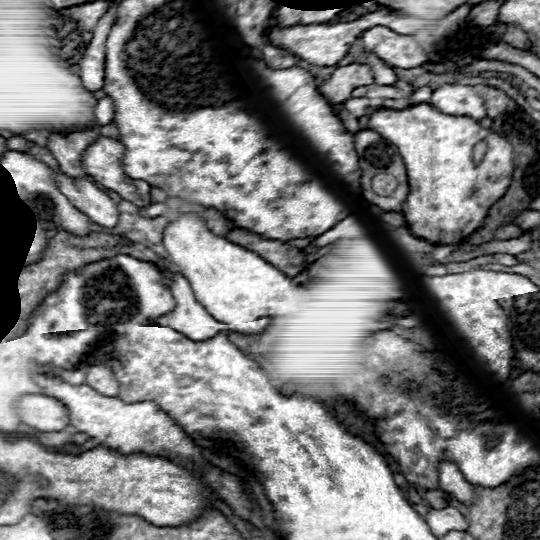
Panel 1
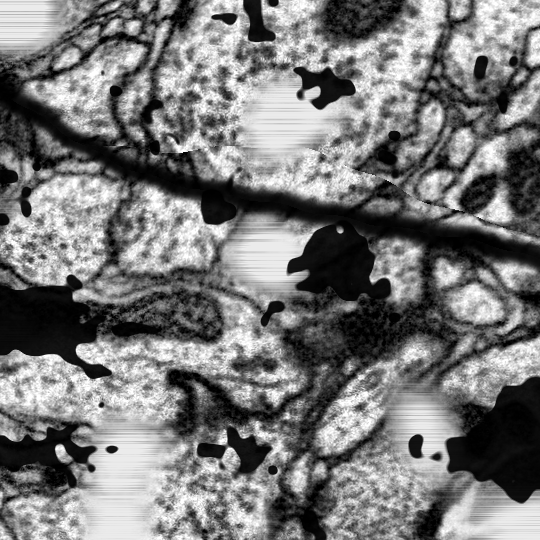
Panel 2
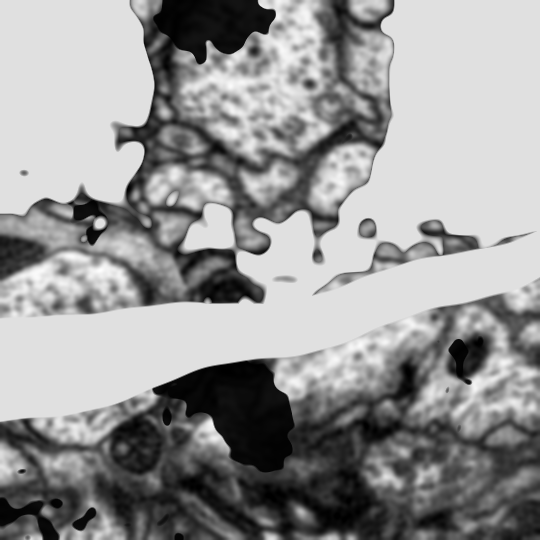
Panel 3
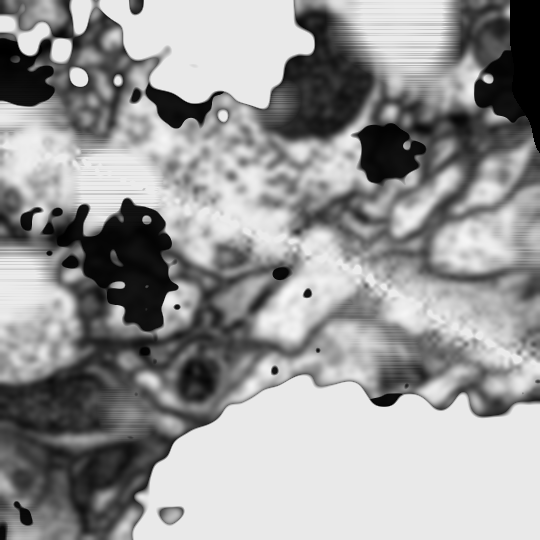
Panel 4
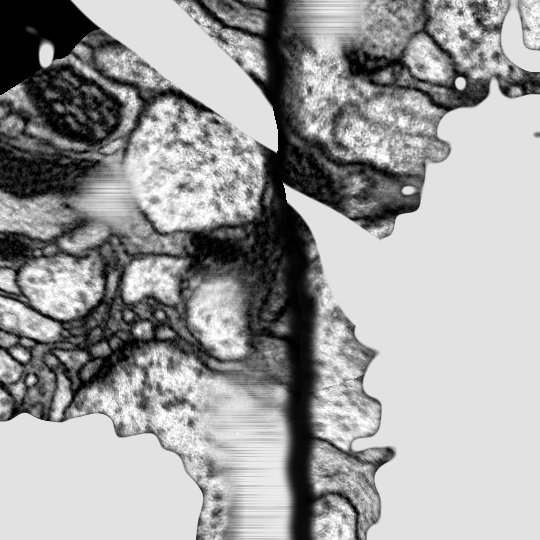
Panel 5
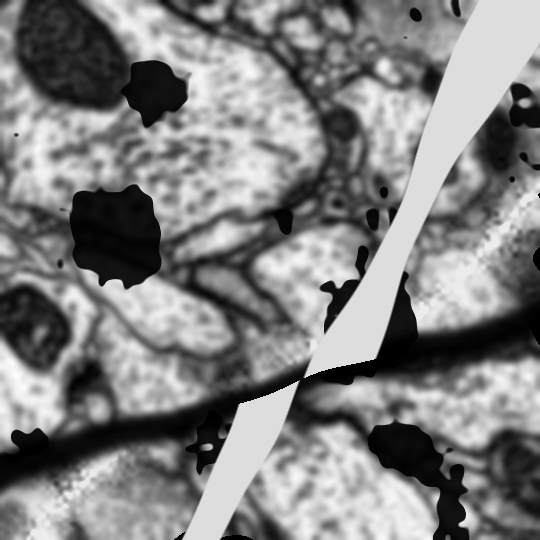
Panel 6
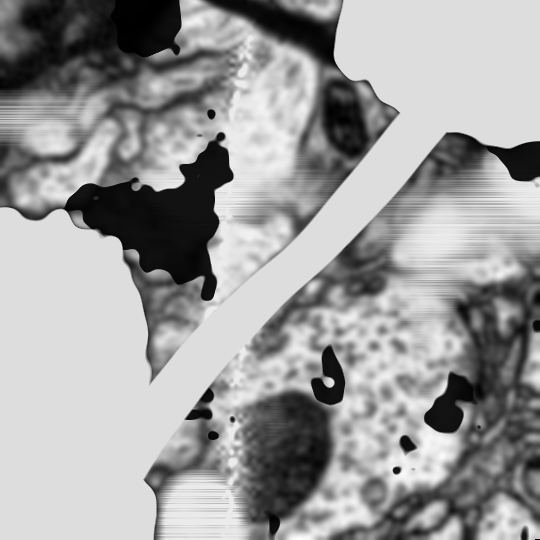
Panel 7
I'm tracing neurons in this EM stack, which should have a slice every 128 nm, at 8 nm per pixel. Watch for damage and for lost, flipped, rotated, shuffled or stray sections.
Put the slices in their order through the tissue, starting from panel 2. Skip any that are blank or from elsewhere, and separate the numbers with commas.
2, 6, 1, 4, 7, 5, 3

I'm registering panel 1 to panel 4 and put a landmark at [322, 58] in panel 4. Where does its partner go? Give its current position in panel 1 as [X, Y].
[179, 41]

